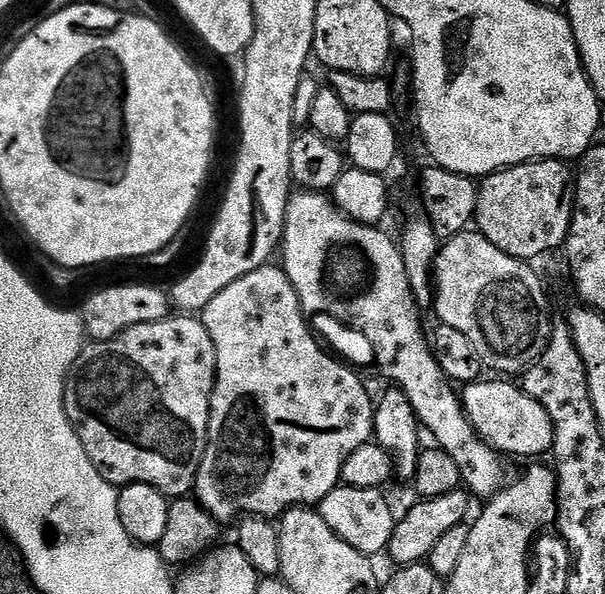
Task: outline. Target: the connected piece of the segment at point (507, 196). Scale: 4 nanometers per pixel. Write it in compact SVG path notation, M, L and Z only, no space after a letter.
M552 159L526 161L523 165L510 165L508 169L489 174L480 182L477 191L476 232L495 243L499 251L518 257L520 261L532 262L533 257L541 257L552 249L560 250L571 227L574 180L574 170L566 162Z

